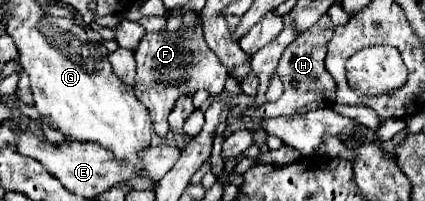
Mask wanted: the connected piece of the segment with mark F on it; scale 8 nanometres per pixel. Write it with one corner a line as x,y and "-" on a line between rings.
164,29
158,33
146,33
134,51
138,63
134,93
150,111
150,117
154,121
154,131
160,137
168,135
170,131
168,115
180,97
190,97
200,89
208,91
208,95
212,97
224,91
228,73
222,61
216,57
216,53
200,51
202,43
204,39
200,29
192,29
192,33
184,33
182,29
178,31

